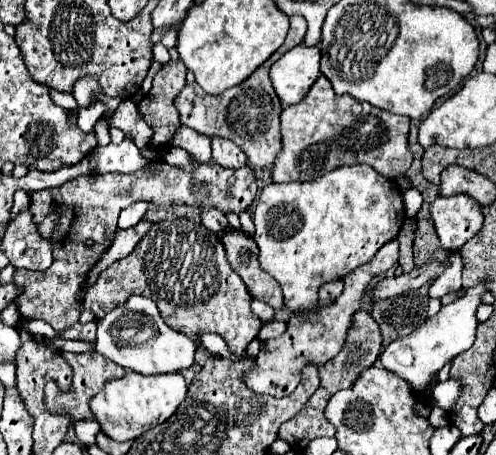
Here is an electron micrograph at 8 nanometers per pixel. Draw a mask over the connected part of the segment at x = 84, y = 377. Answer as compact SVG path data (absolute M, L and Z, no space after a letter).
M60 352L62 358L70 364L74 376L72 376L72 386L70 390L60 390L60 386L56 384L56 380L50 380L44 388L44 404L48 408L48 412L54 414L68 414L70 422L76 424L78 420L96 420L94 412L90 410L90 400L98 394L98 390L104 388L106 380L110 382L112 378L122 378L126 374L126 370L106 358L102 358L98 352L82 352L82 354L74 354L74 352Z

